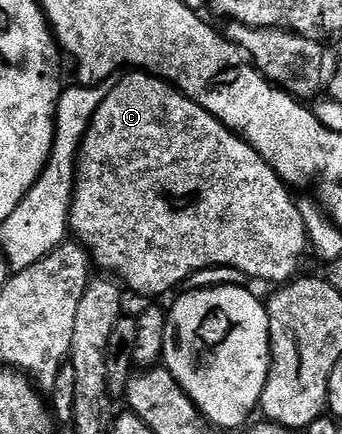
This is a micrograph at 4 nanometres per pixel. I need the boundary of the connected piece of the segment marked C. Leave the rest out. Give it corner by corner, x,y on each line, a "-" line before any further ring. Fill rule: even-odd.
126,72
118,80
99,101
90,127
82,137
82,146
78,149
78,161
74,168
74,192
70,195
69,229
73,237
86,247
91,263
97,269
98,266
102,269
99,271
113,276
129,293
131,290
134,294
166,294
169,290
177,291
177,286
186,284
193,273
217,266
238,269
250,280
259,278
262,282
274,282
273,284
291,281
299,273
298,265
301,264
302,257
308,254
304,216
300,216
298,202
290,195
293,194
291,187
282,181
279,174
243,138
231,132
219,118
214,118
204,108
200,108
200,104
184,96
170,83
145,72

